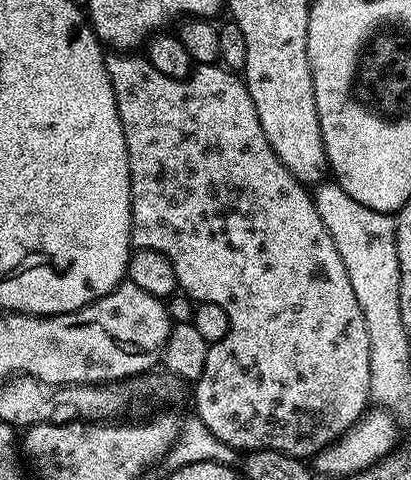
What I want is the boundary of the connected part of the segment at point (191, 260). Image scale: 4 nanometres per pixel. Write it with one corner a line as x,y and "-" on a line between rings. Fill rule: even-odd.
112,51
105,56
104,62
106,63
106,71
110,75
110,83
114,87
114,99
118,107
118,119
122,119
122,131
126,135
126,151
130,159
132,244
136,249
149,249
150,251
164,253
166,259
170,259
170,263
174,263
174,275
176,276
177,286
193,302
209,301
210,303
218,303
218,307
222,307
222,311
226,311
226,315
228,316
228,330
226,331
226,335
222,339
218,339
209,344
208,354
206,355
206,367
202,367
202,375
194,382
194,389
196,389
195,416
199,417
202,423
206,423
206,427
210,427
210,431
214,431
214,435
218,435
218,439
222,439
222,443
230,443
230,447
234,447
237,451
269,449
270,451
278,451
279,453
285,453
291,457
299,457
301,459
315,458
317,453
321,453
327,445
333,445
350,426
355,425
360,420
369,408
372,392
370,391
370,335
366,335
366,319
362,319
362,307
358,307
358,299
354,296
354,287
350,287
350,275
346,275
346,263
342,263
342,255
338,255
338,247
334,247
334,239
330,239
330,235
318,215
313,194
309,192
303,181
299,181
285,167
282,159
278,159
274,147
270,147
270,143
266,139
266,131
262,131
262,123
258,119
258,111
254,111
254,99
250,99
250,91
244,86
243,80
233,70
226,69
219,63
214,65
196,65
192,72
188,76
183,77
183,79
170,79
166,75
162,75
162,71
155,69
148,61
147,56
144,55
133,55
128,51

